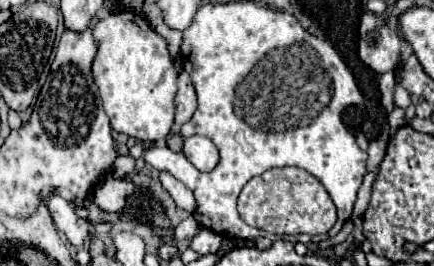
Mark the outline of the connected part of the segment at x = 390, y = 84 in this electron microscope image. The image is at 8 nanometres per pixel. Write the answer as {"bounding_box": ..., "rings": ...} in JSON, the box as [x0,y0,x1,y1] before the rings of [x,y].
{"bounding_box":[379,72,395,114],"rings":[[[385,72],[379,78],[379,92],[381,92],[381,106],[385,108],[387,114],[393,112],[393,90],[395,90],[395,74],[393,72]]]}

